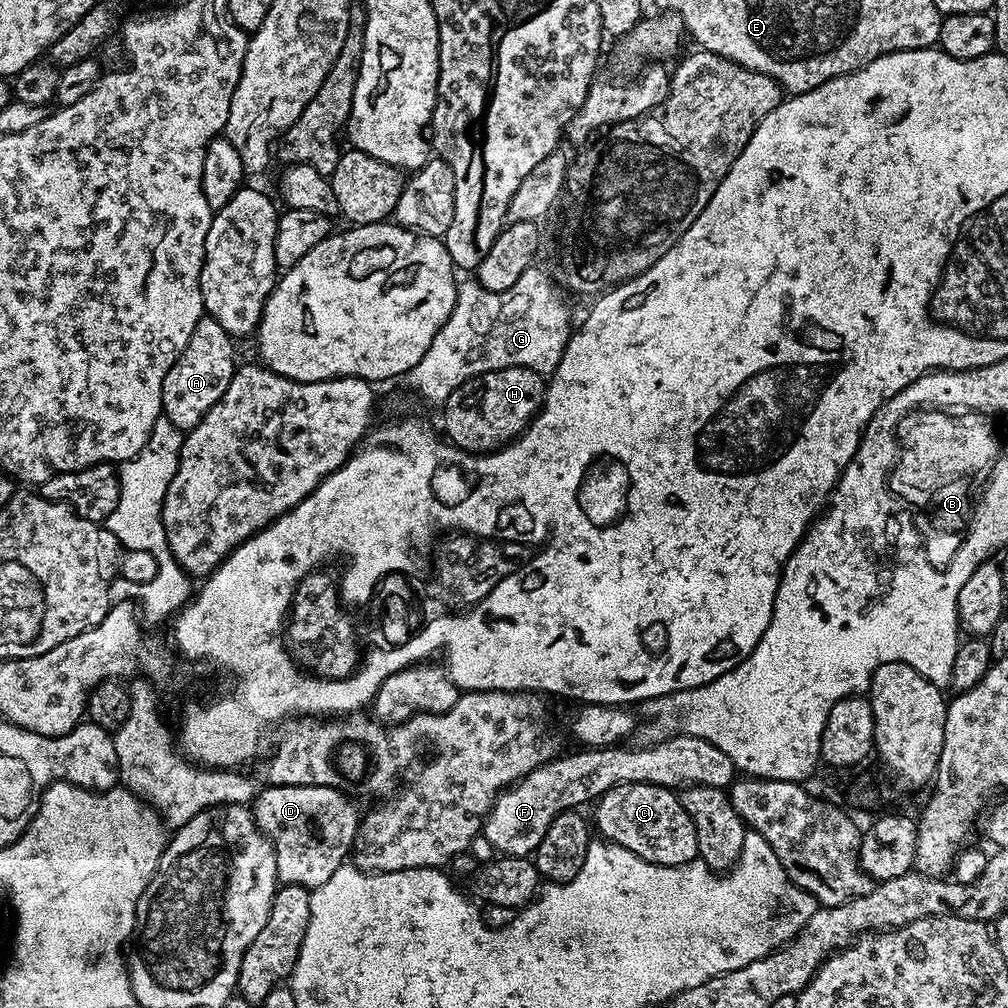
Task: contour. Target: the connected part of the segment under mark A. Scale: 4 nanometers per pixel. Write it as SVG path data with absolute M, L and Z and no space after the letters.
M207 314L200 317L198 326L194 326L194 334L190 334L190 342L186 342L186 350L178 354L174 366L166 370L166 378L162 378L162 416L169 420L175 428L188 433L196 428L202 418L226 394L226 386L230 386L230 378L238 367L234 337L213 316Z

